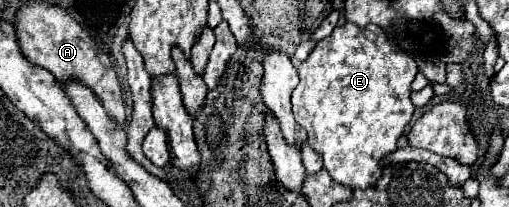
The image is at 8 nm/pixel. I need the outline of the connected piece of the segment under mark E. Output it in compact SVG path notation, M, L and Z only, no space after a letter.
M345 22L343 26L335 26L335 30L333 30L333 34L331 34L329 38L323 38L323 40L319 40L319 42L315 44L313 52L311 52L309 58L297 68L297 72L299 72L299 78L301 78L301 80L299 80L297 88L293 90L293 96L291 96L293 114L295 114L297 124L301 124L301 126L307 130L311 146L321 154L325 170L333 176L333 180L337 180L339 184L349 186L349 188L365 188L365 186L373 184L373 182L381 176L381 158L383 158L385 154L397 150L397 140L399 140L399 136L403 134L403 130L405 130L405 126L409 124L409 120L411 120L411 116L413 116L413 110L415 110L415 106L411 104L411 98L409 98L409 96L411 96L411 82L413 82L413 78L415 78L415 74L417 74L417 62L413 60L413 56L405 54L405 52L399 48L399 44L397 44L393 38L389 38L389 34L387 34L385 30L381 30L379 26L373 24L373 26L359 28L359 26L353 26L353 24Z

